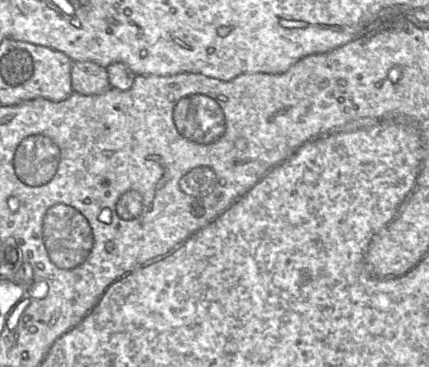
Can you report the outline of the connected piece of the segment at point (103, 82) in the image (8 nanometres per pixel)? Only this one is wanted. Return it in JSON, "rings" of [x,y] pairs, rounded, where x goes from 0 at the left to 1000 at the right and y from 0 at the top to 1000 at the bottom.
{"rings":[[[212,166],[168,172],[166,226],[170,251],[191,259],[228,259],[259,240],[247,185]]]}

